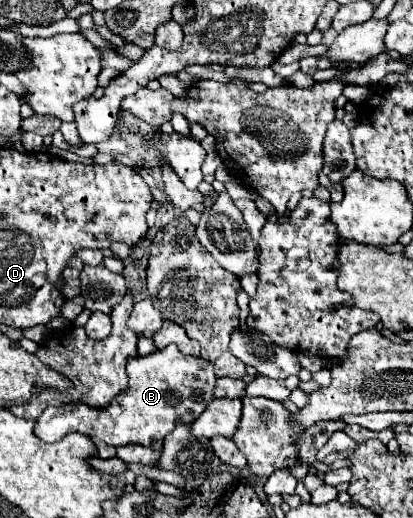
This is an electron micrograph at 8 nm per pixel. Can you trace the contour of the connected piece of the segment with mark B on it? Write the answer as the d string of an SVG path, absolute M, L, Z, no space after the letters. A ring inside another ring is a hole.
M170 344L150 356L136 356L128 362L128 390L120 392L104 409L95 409L82 402L46 408L36 420L34 434L42 442L58 442L70 432L98 438L110 446L140 444L152 450L162 450L162 438L180 422L190 424L212 398L214 366L202 358L186 356L178 346Z

